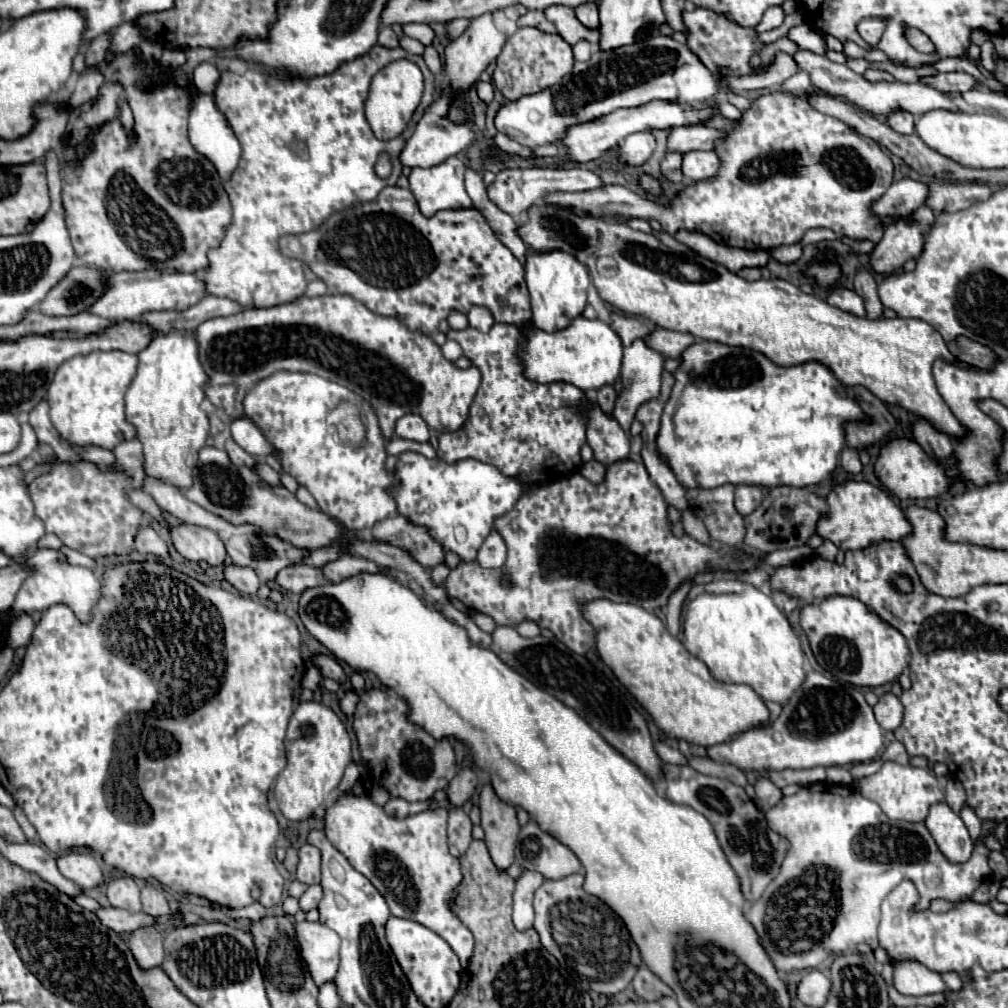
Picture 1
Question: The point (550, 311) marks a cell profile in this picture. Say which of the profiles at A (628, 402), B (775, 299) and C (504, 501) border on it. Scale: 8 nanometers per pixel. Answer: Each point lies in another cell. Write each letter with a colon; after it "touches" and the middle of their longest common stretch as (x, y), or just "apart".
A: apart
B: touches (564, 251)
C: apart

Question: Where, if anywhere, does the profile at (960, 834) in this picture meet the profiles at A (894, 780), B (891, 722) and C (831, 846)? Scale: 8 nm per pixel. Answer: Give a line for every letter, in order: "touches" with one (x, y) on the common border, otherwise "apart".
A: touches (930, 808)
B: apart
C: touches (942, 852)

